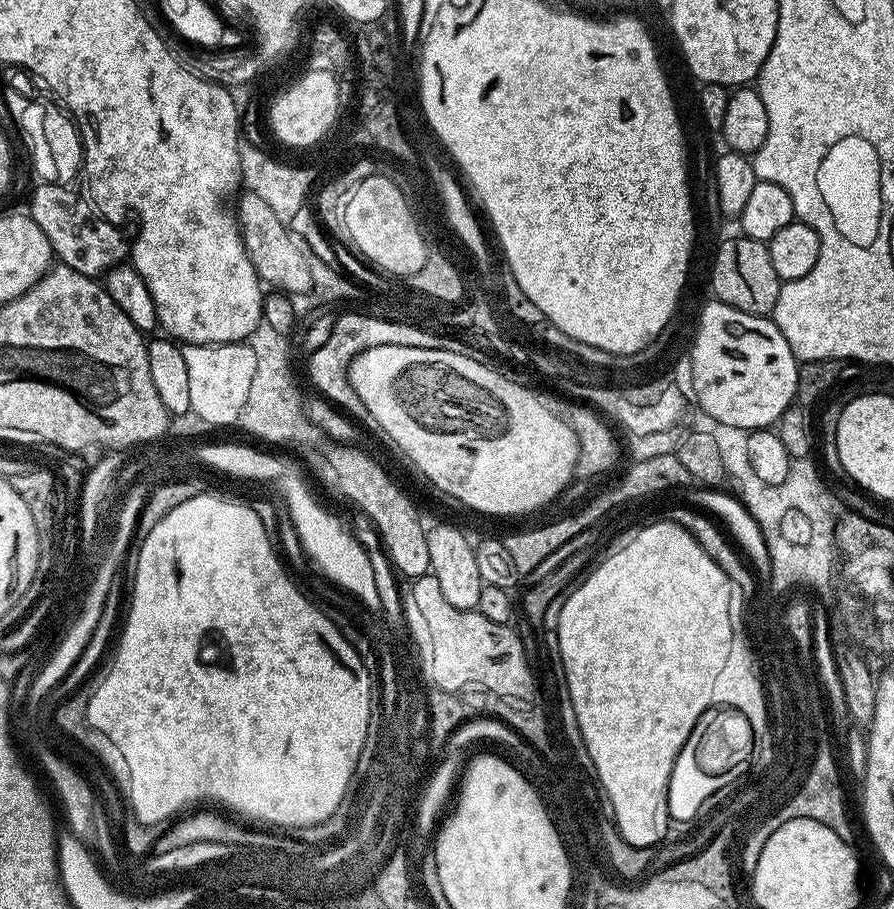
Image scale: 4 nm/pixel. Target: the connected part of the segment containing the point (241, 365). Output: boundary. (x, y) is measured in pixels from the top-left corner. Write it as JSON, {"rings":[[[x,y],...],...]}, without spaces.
{"rings":[[[251,343],[189,344],[184,348],[184,357],[190,377],[190,406],[194,415],[212,428],[230,425],[233,427],[244,403],[254,392],[256,355]]]}

